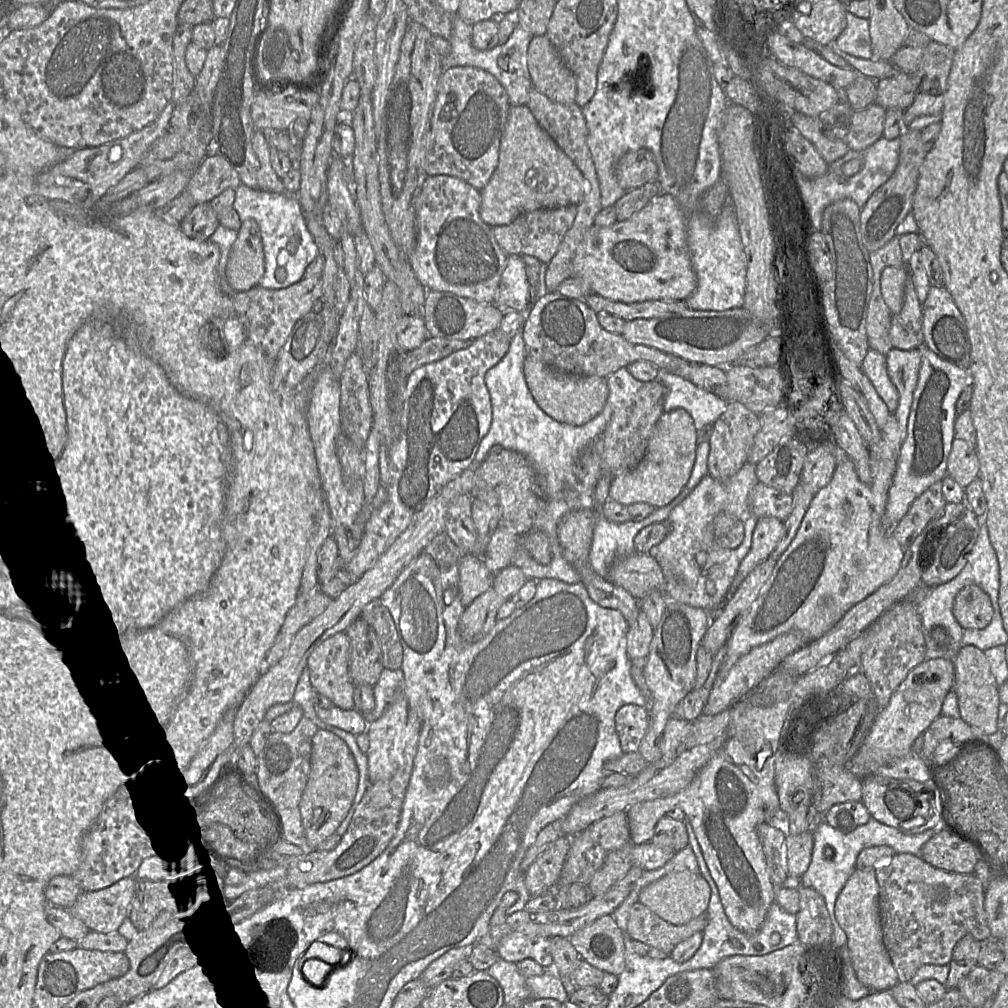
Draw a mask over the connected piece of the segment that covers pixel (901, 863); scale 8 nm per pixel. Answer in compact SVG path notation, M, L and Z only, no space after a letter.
M895 853L888 864L875 868L875 874L879 885L883 943L900 982L910 982L924 965L949 965L956 943L965 935L970 934L980 942L992 939L984 909L985 886L978 875L942 870L910 853Z

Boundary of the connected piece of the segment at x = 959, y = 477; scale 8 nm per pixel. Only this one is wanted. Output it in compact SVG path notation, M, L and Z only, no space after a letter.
M955 437L948 456L946 475L966 488L979 475L976 447Z

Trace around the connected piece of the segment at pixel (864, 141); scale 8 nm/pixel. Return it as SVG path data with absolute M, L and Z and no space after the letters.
M876 102L868 107L854 111L851 115L851 125L845 138L849 148L864 152L868 147L883 136L886 109Z

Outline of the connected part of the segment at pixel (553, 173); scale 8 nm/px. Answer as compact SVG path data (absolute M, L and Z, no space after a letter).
M527 105L510 106L500 140L498 165L487 185L480 190L482 220L491 227L506 225L524 212L578 205L586 194L586 180L574 162L539 125Z

